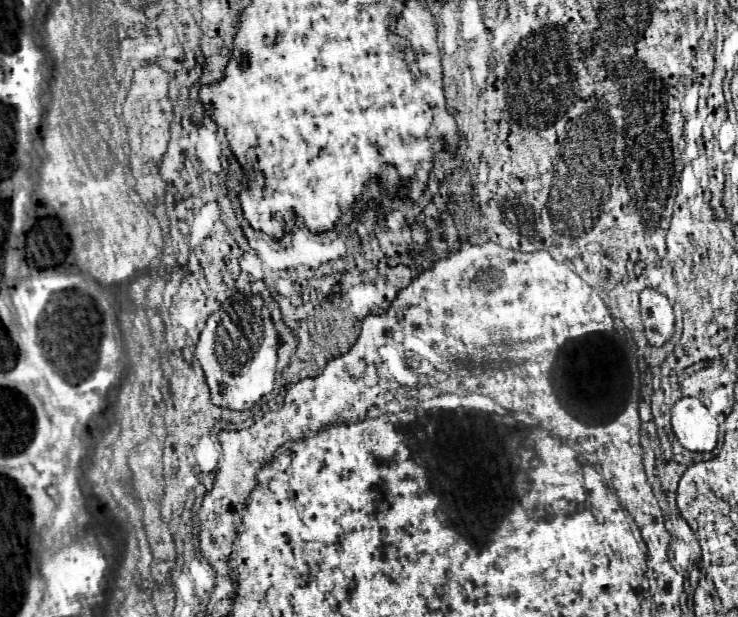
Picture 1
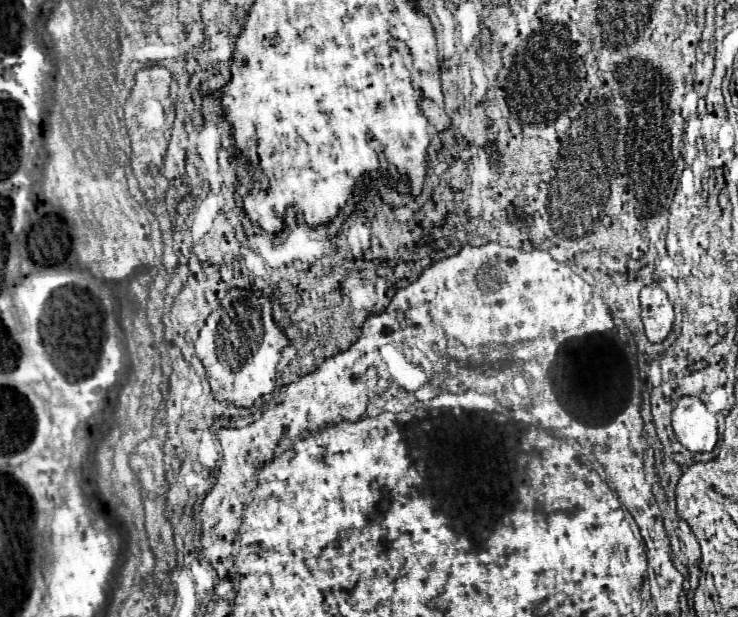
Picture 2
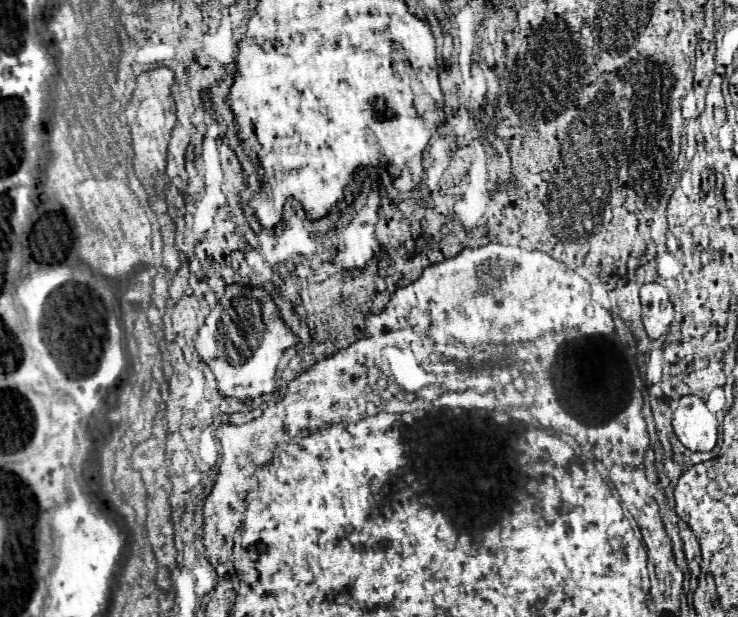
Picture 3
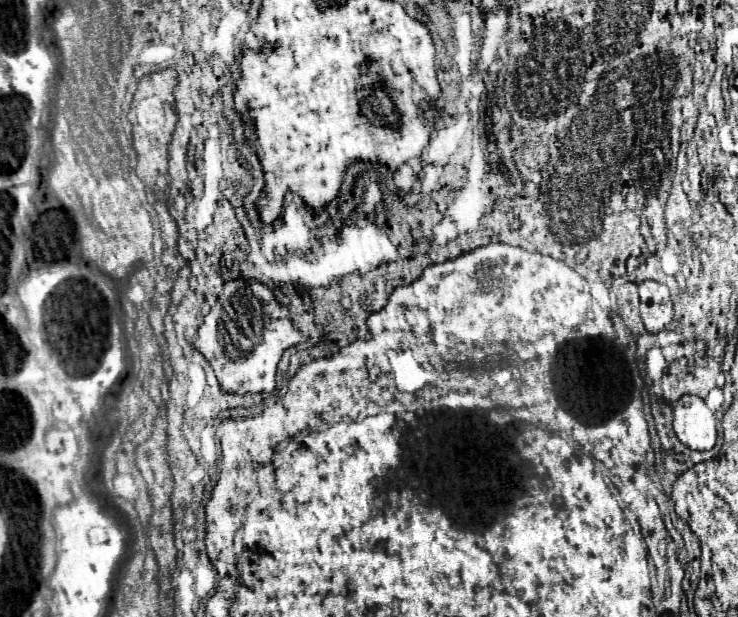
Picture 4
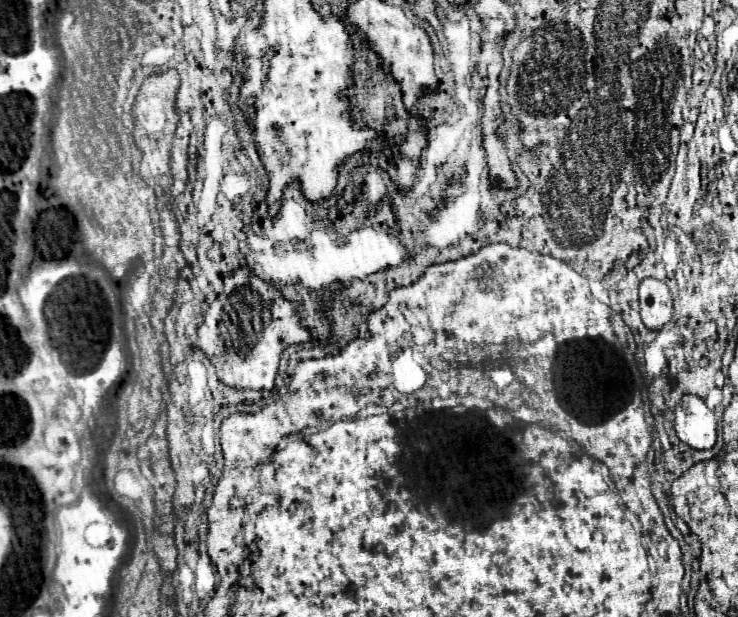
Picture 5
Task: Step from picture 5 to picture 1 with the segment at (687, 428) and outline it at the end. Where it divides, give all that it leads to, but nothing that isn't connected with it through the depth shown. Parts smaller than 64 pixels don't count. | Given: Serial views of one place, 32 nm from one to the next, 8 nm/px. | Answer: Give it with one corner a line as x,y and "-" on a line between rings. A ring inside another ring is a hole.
682,398
674,404
672,430
690,452
712,452
718,440
718,422
698,398

